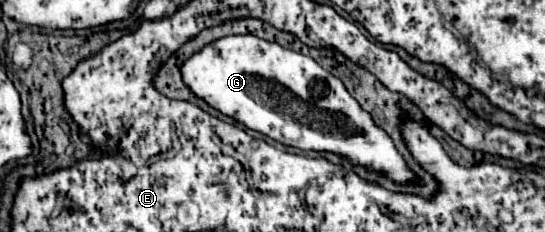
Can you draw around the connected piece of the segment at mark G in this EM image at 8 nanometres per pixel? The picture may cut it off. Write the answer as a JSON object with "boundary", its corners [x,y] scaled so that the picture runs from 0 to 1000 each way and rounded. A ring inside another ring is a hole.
{"boundary":[[[424,151],[376,194],[372,220],[347,246],[332,289],[332,323],[339,366],[387,461],[519,625],[552,651],[615,659],[644,711],[703,746],[725,789],[769,780],[717,591],[688,539],[681,487],[644,418],[626,341],[556,228],[468,151]]]}

